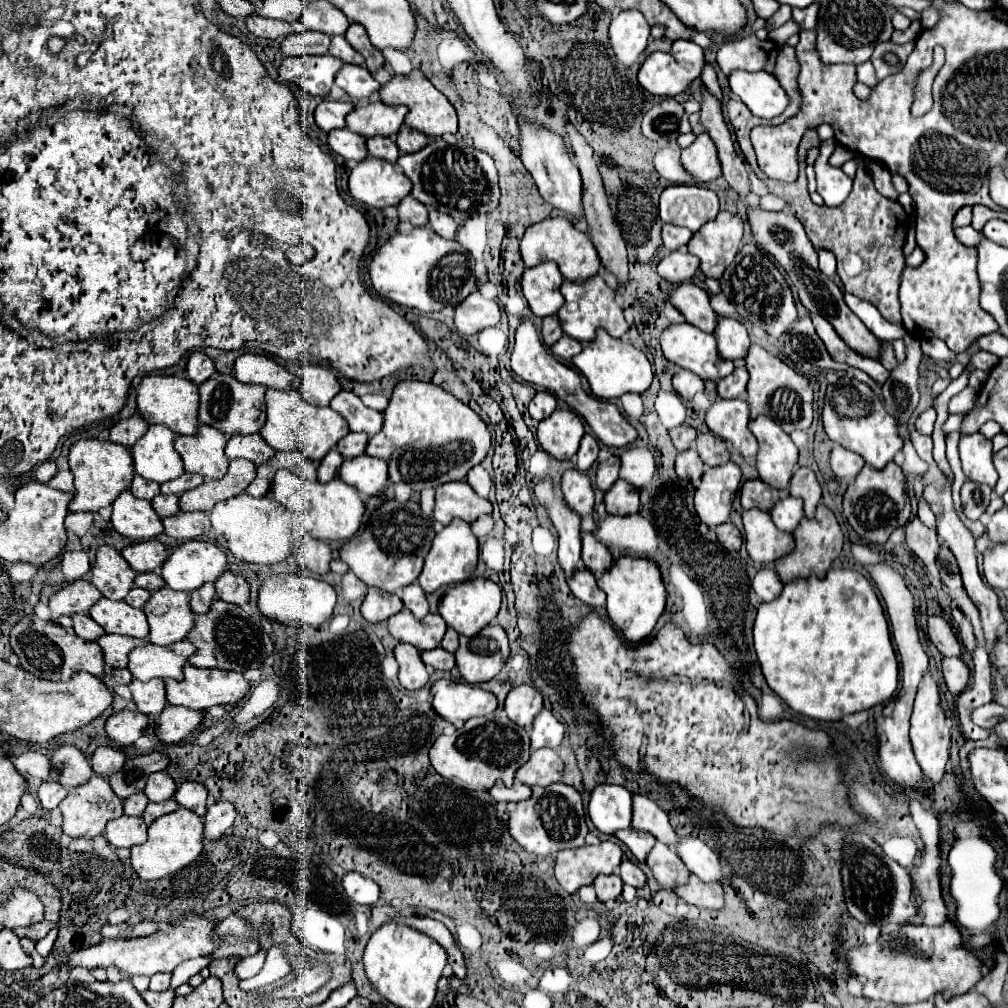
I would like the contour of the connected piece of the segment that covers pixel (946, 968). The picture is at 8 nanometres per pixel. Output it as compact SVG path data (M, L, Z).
M944 923L940 927L904 925L896 931L886 931L864 951L860 947L852 949L848 953L848 965L852 973L866 977L864 997L894 1005L920 1003L936 993L942 993L944 997L960 995L982 979L982 961L968 949L954 923Z

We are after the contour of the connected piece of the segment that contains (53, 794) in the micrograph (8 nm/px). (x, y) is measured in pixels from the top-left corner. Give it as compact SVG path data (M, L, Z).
M44 781L40 787L38 787L38 797L40 797L40 803L44 809L54 809L60 805L60 801L64 801L68 795L68 789L62 787L60 783L56 781Z

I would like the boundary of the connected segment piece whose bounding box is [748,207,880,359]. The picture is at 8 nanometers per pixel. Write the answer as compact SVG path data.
M750 207L748 209L748 223L750 223L752 235L754 235L756 243L758 243L758 247L764 253L772 255L782 265L782 269L786 271L784 277L786 277L788 285L792 289L796 289L800 303L810 313L818 311L824 319L828 319L828 323L836 329L836 333L844 339L844 343L848 347L856 349L864 357L878 359L880 357L880 341L848 309L848 305L844 303L840 287L832 279L828 279L824 273L820 273L820 269L818 269L818 253L812 247L810 239L806 237L806 231L804 231L802 223L792 213L784 213L784 211L772 213L772 211L764 211L760 207Z

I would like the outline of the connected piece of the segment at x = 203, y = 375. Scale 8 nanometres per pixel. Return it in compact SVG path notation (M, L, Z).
M196 351L190 355L188 359L188 365L186 365L186 373L188 373L188 379L196 385L208 381L208 377L214 375L214 363L208 355Z

